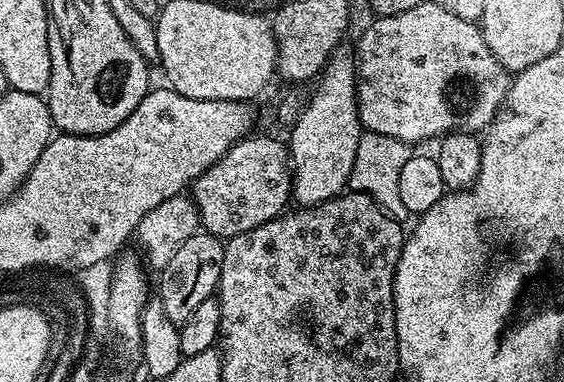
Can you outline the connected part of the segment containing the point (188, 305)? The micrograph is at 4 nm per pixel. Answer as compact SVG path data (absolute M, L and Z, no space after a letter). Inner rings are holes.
M200 230L178 247L168 266L160 269L159 276L162 277L158 280L158 288L156 284L156 299L164 302L164 311L174 324L180 326L188 322L188 317L196 314L196 306L200 306L200 302L211 299L217 293L225 249L223 237Z

